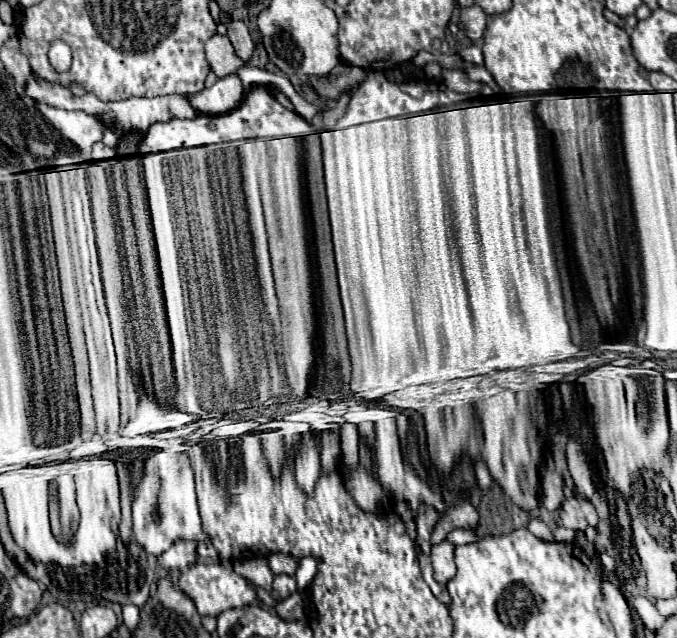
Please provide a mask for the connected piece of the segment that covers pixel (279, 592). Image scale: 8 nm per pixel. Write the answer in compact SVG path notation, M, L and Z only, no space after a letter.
M278 574L274 578L274 590L272 590L272 596L274 598L288 598L292 596L292 592L296 592L296 578L294 576L288 576L288 574Z

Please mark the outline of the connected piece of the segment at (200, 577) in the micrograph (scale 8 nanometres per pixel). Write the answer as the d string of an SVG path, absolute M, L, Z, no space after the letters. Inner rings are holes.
M218 562L194 564L190 570L186 570L180 576L178 586L182 592L186 592L194 600L200 616L218 616L220 612L226 612L228 608L242 608L244 604L256 604L258 600L256 590L248 578L236 574L230 566L222 566Z

